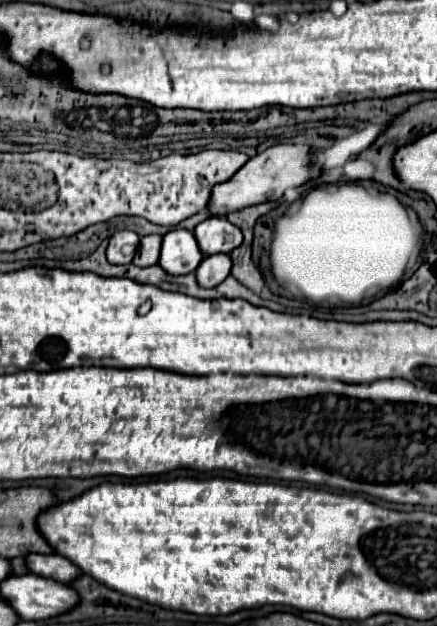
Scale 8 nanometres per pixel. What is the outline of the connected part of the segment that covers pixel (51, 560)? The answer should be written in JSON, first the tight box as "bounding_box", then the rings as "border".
{"bounding_box":[26,554,82,584],"border":[[[30,554],[30,556],[26,556],[26,562],[28,562],[30,572],[36,572],[36,574],[52,578],[52,580],[58,580],[62,584],[70,584],[70,582],[74,582],[74,580],[78,580],[82,576],[78,566],[68,562],[66,556]]]}

